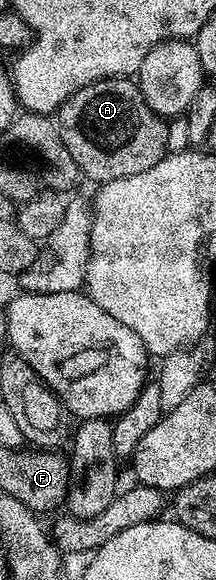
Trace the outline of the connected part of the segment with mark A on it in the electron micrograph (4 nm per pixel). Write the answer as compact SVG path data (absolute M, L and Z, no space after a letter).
M106 77L94 81L89 87L81 87L64 105L57 110L59 134L73 159L77 163L80 174L84 178L92 177L95 183L125 179L129 175L141 175L141 171L149 171L153 163L166 157L169 152L167 144L168 122L159 117L145 103L138 84L126 77Z

